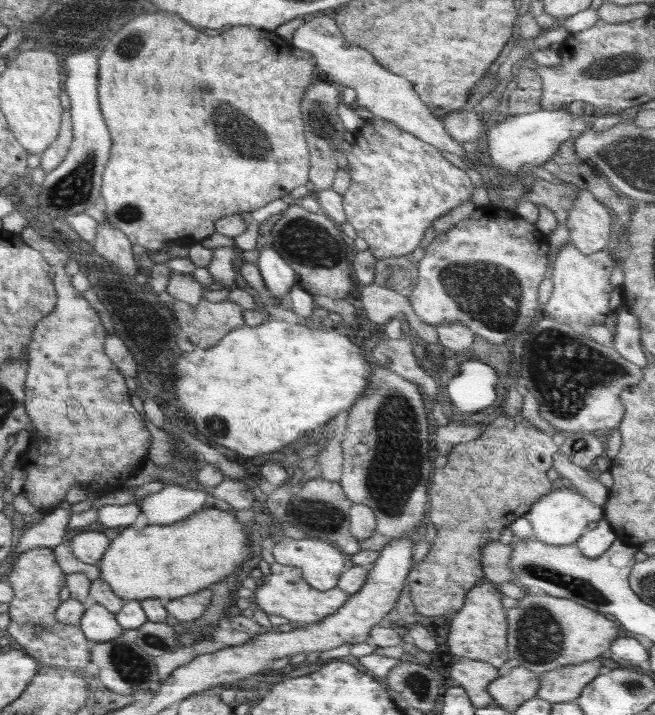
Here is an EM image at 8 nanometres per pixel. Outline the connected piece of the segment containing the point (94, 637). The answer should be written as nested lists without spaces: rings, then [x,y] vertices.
[[[97,603],[87,606],[78,625],[93,642],[110,642],[123,633],[116,615]]]

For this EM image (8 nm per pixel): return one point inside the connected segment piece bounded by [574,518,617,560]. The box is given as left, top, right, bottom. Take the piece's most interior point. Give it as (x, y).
(594, 542)

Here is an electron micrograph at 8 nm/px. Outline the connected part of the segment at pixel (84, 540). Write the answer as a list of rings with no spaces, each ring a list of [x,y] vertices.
[[[83,531],[70,541],[71,558],[85,564],[97,565],[102,561],[102,554],[106,553],[110,542],[105,533]]]

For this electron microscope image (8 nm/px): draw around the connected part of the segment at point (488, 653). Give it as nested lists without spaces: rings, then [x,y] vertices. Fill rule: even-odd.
[[[483,581],[472,587],[465,597],[464,606],[450,616],[448,647],[452,654],[464,656],[464,659],[484,661],[499,669],[509,660],[507,613],[502,605],[504,594],[492,582]]]

